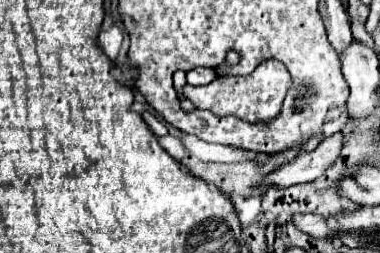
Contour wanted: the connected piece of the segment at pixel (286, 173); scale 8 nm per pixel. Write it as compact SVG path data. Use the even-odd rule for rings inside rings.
M335 133L335 135L327 137L323 143L319 143L317 149L301 153L291 163L285 163L277 171L273 171L265 179L267 185L289 187L295 183L307 183L307 181L321 177L337 161L337 157L343 149L343 143L345 143L343 133Z

